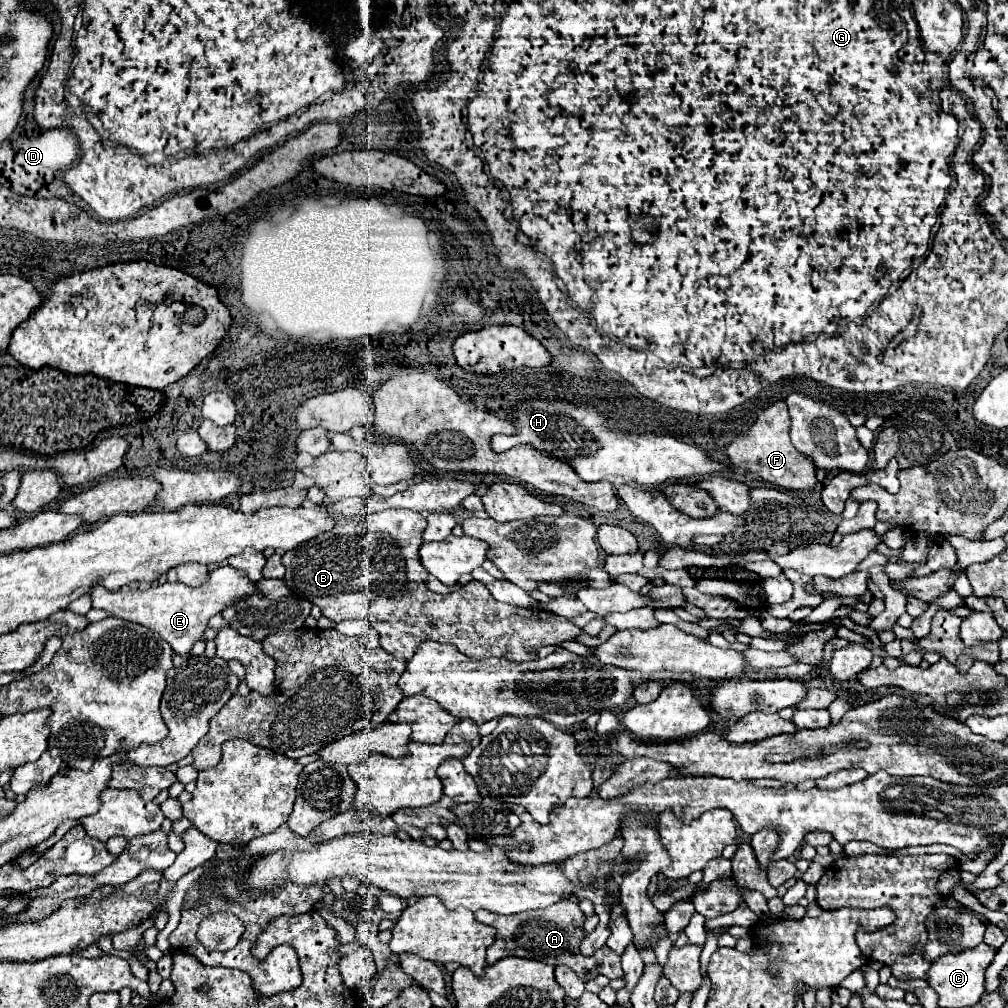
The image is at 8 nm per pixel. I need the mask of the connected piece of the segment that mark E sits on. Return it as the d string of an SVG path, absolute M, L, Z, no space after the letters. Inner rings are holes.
M222 566L214 572L210 572L208 582L198 588L190 588L186 584L158 584L148 590L130 590L130 588L120 588L118 592L110 592L104 586L94 586L90 596L94 608L102 608L118 618L138 622L154 632L158 632L176 654L188 654L194 646L194 642L202 640L202 634L208 626L208 620L216 614L220 614L224 608L230 604L244 600L252 594L256 594L258 588L250 578L232 566Z

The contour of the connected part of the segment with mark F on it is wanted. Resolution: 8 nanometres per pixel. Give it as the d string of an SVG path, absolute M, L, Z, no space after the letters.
M784 400L766 408L748 432L738 436L728 446L728 458L736 468L746 468L748 472L758 474L760 480L776 484L778 488L784 488L784 490L808 490L808 488L814 488L816 484L816 466L812 458L808 458L806 454L800 454L790 442L788 406Z

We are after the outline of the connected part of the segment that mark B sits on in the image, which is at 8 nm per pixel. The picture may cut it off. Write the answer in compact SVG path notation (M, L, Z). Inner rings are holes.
M384 510L362 518L336 518L336 526L328 530L328 534L312 538L312 542L302 542L300 546L296 546L296 550L288 550L282 556L282 564L286 568L284 582L294 594L308 598L308 602L316 604L322 610L322 616L334 622L354 620L354 618L370 622L380 634L380 648L392 654L394 658L402 660L410 660L412 652L416 650L416 644L422 640L454 644L462 654L474 658L504 656L508 660L518 660L518 662L534 660L536 652L542 646L574 640L578 634L582 634L582 630L574 626L570 620L554 616L550 612L538 608L514 608L510 604L496 602L488 592L488 588L478 580L472 580L470 584L454 590L454 594L442 596L428 592L424 584L428 572L424 570L418 556L424 528L426 528L424 514L412 510Z

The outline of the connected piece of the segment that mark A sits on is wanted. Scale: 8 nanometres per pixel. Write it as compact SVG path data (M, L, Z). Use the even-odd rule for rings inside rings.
M560 900L546 910L512 914L512 916L480 912L480 922L496 928L496 942L488 948L486 960L488 960L488 964L494 964L506 956L520 956L520 958L528 958L528 960L542 960L542 962L548 962L550 966L564 964L564 966L572 968L584 982L596 978L598 974L604 974L610 980L622 978L624 972L621 957L612 950L608 950L608 946L602 946L592 956L580 954L584 920L586 920L586 916L582 914L582 910L578 910L578 902L570 902L570 900ZM534 914L536 914L536 920L530 920Z

